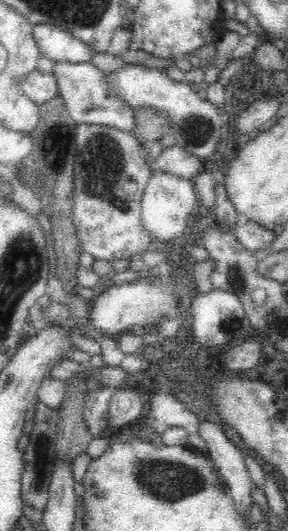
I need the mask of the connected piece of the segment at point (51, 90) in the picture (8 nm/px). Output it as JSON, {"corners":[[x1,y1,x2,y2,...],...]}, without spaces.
{"corners":[[36,69,25,74,20,74,16,79,17,87,29,99,38,106,44,105,48,99,61,97,58,80,53,71,42,71]]}

